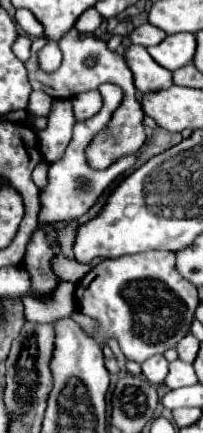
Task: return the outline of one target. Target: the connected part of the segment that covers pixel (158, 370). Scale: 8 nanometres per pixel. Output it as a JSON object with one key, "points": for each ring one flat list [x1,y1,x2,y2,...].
{"points":[[152,356,152,358,148,358,146,362,142,362,142,374,146,376,146,380,150,382,150,384,162,384,164,382,164,378,166,378,166,374,168,374,168,362,166,362,166,358,164,356]]}

